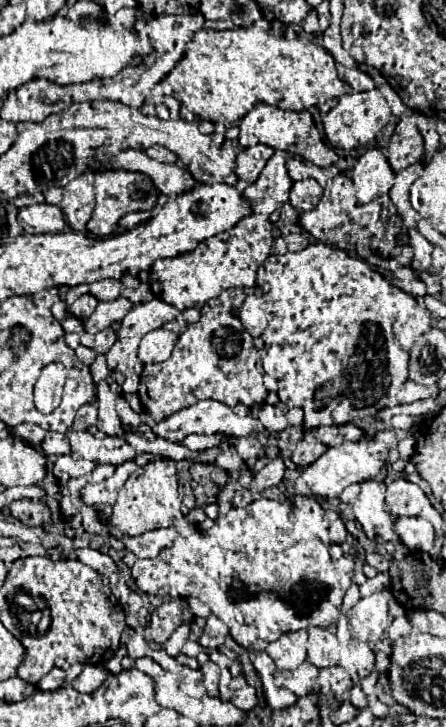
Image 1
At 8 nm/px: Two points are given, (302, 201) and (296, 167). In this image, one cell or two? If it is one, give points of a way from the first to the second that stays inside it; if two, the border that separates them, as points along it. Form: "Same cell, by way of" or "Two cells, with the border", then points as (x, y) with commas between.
Two cells, with the border (293, 181), (303, 179), (314, 179), (315, 181), (317, 181), (317, 183), (322, 185)

